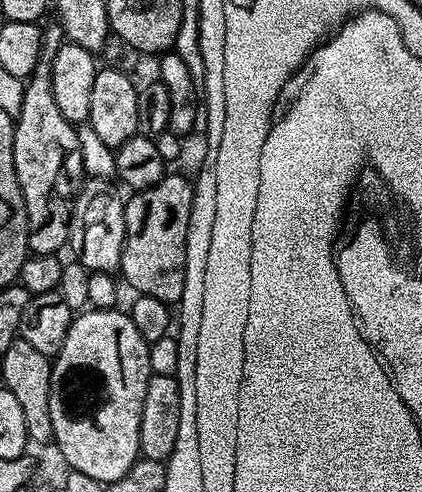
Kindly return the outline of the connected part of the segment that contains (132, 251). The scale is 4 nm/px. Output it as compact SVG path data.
M173 171L166 172L155 187L138 189L125 201L126 235L122 247L120 276L134 289L133 293L153 296L166 303L180 302L185 286L187 235L193 210L192 180Z

